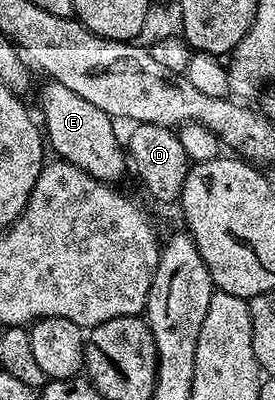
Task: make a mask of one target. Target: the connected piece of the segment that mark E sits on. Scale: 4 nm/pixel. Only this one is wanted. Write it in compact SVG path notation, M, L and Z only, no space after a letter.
M47 79L42 93L38 96L38 104L42 107L41 123L44 125L44 136L48 141L48 148L55 153L57 159L67 160L72 166L92 174L97 180L113 185L128 172L128 152L118 141L115 121L100 106L92 106L85 98L80 98L68 86L60 86L60 82Z

